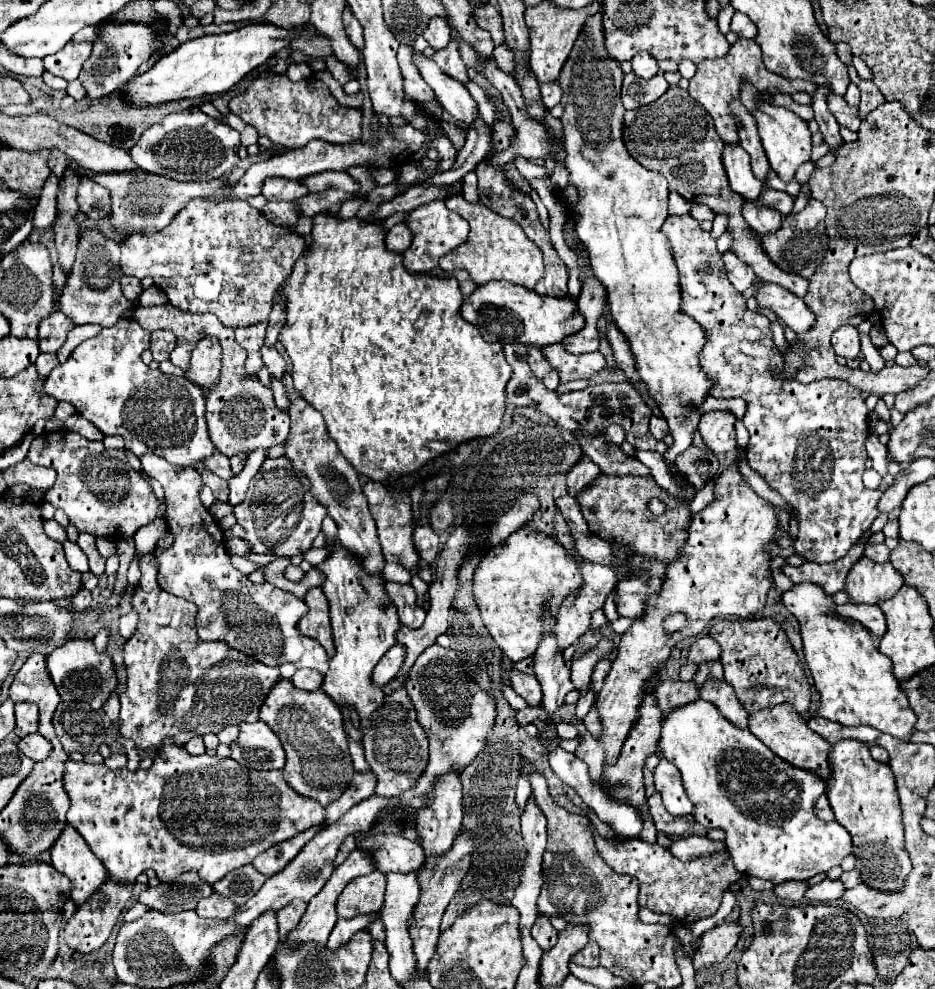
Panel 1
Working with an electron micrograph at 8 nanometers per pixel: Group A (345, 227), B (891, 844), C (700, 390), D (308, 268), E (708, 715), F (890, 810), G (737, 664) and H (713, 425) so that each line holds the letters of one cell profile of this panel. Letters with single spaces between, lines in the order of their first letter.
A D
B F
C
E
G
H

